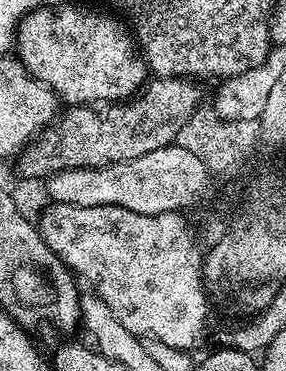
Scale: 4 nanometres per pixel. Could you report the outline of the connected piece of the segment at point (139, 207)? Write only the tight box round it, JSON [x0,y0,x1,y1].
[44,146,212,214]

